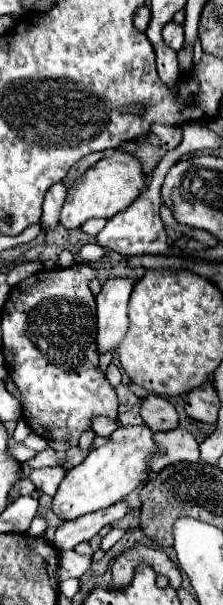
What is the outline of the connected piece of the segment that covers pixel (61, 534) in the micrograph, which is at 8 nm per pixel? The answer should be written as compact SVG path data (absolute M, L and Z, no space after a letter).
M118 501L118 503L114 503L112 507L108 507L104 511L94 511L92 515L82 515L80 519L74 519L74 521L64 521L56 531L54 543L62 551L70 551L78 543L90 541L94 535L98 535L98 531L104 525L120 521L126 513L128 513L128 503Z

